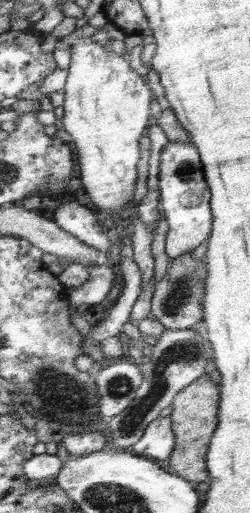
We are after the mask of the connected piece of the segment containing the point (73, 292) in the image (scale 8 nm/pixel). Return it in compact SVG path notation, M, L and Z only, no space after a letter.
M94 265L89 266L88 270L90 276L87 283L84 286L69 289L70 303L76 307L103 303L117 281L117 273L111 266Z

